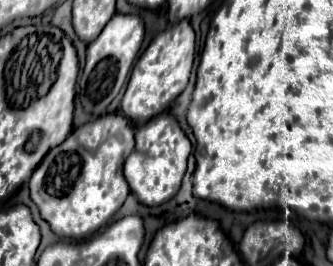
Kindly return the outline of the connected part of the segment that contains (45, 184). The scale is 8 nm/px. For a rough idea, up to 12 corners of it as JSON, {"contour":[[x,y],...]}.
{"contour":[[105,114],[53,148],[29,180],[57,236],[87,238],[123,206],[135,146]]}

